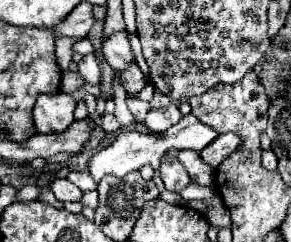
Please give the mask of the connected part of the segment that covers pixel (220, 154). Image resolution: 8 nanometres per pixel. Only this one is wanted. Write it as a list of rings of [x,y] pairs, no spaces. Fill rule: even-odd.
[[[221,134],[217,136],[207,148],[201,150],[201,158],[211,166],[217,168],[237,146],[241,144],[241,138],[237,134]]]

